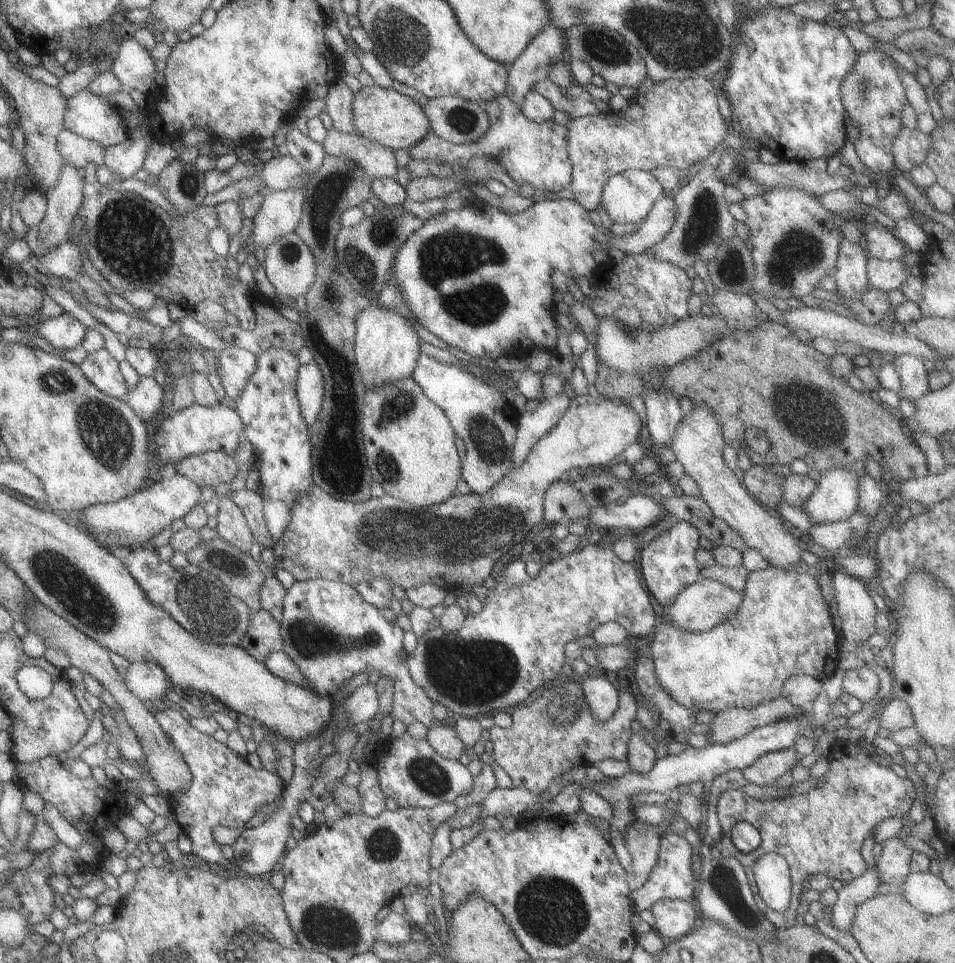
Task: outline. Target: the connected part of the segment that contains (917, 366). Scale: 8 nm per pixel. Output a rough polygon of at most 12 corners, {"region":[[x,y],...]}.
{"region":[[897,355],[890,364],[899,399],[913,403],[930,390],[920,358]]}

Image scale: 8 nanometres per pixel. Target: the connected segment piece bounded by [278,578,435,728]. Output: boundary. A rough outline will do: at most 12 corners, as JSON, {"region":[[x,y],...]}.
{"region":[[295,581],[278,625],[329,698],[362,670],[393,682],[392,720],[433,726],[404,632],[353,587]]}

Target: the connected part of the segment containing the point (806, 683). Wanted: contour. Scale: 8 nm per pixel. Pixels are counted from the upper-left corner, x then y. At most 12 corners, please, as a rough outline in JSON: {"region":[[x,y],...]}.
{"region":[[791,675],[780,696],[803,707],[822,692],[822,681]]}

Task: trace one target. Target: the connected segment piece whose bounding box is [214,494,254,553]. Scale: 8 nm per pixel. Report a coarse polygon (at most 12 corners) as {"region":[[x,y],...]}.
{"region":[[214,498],[217,537],[247,553],[253,537],[241,509]]}

